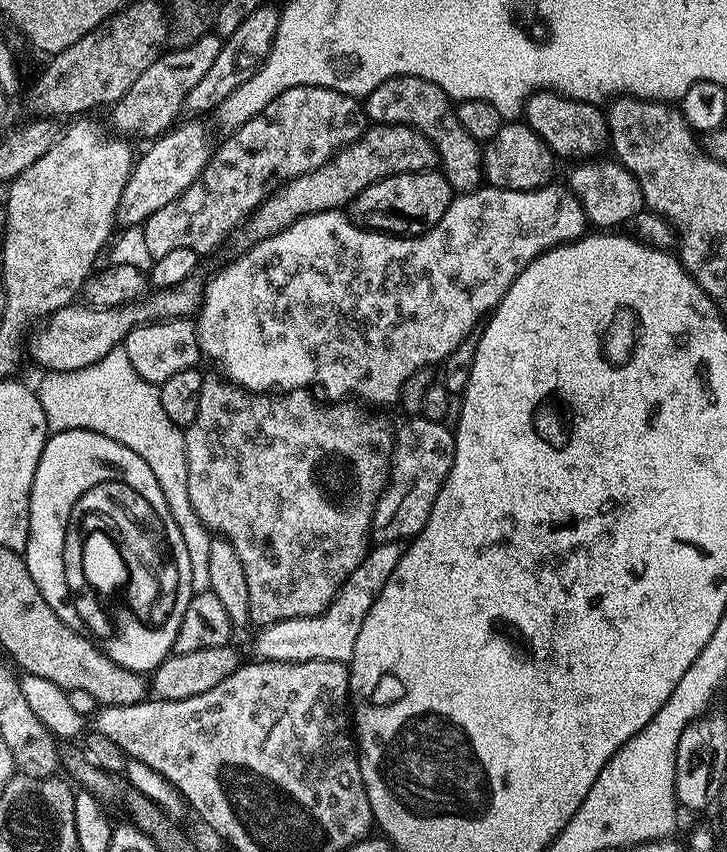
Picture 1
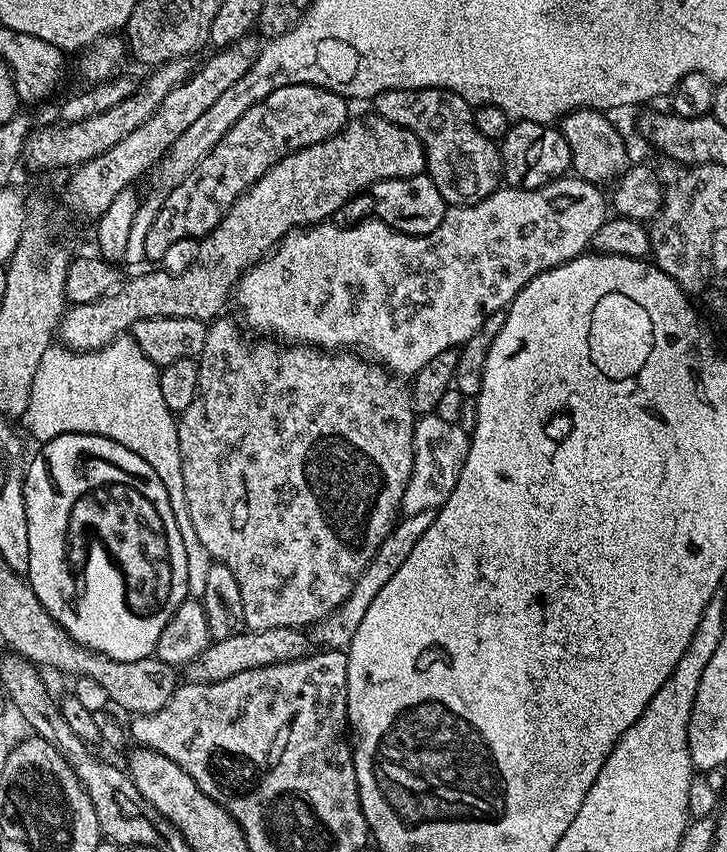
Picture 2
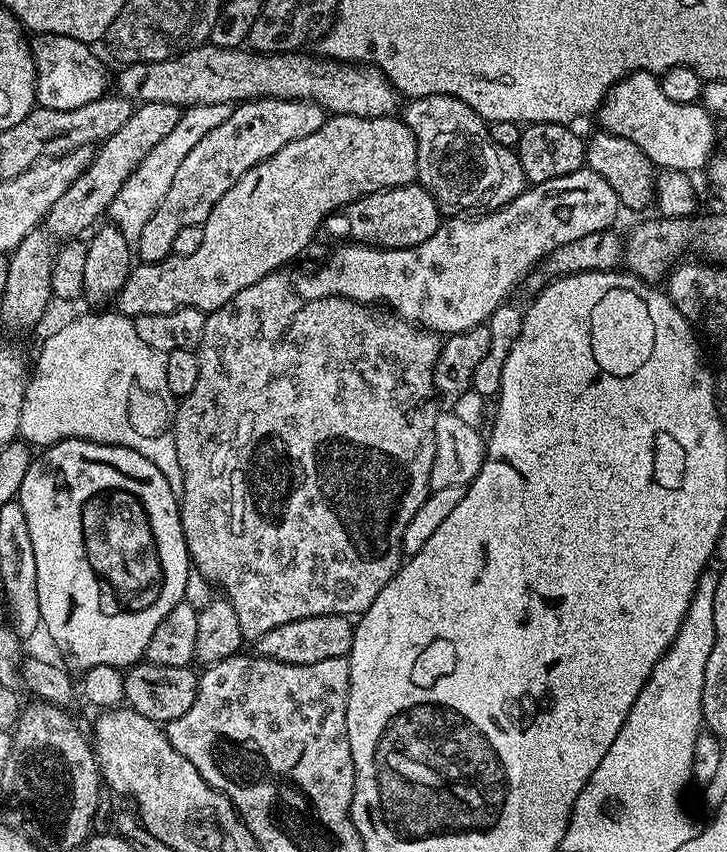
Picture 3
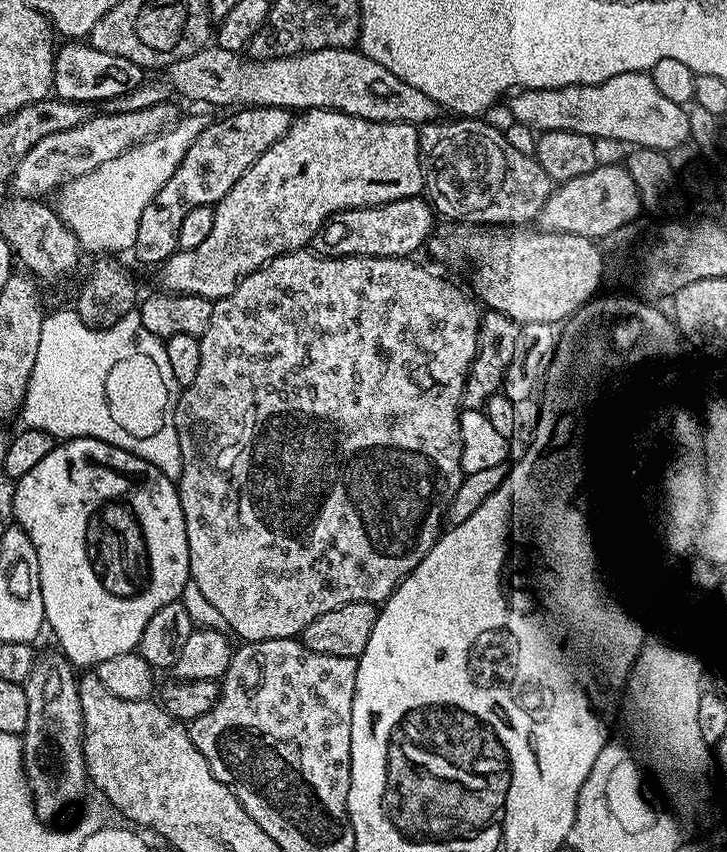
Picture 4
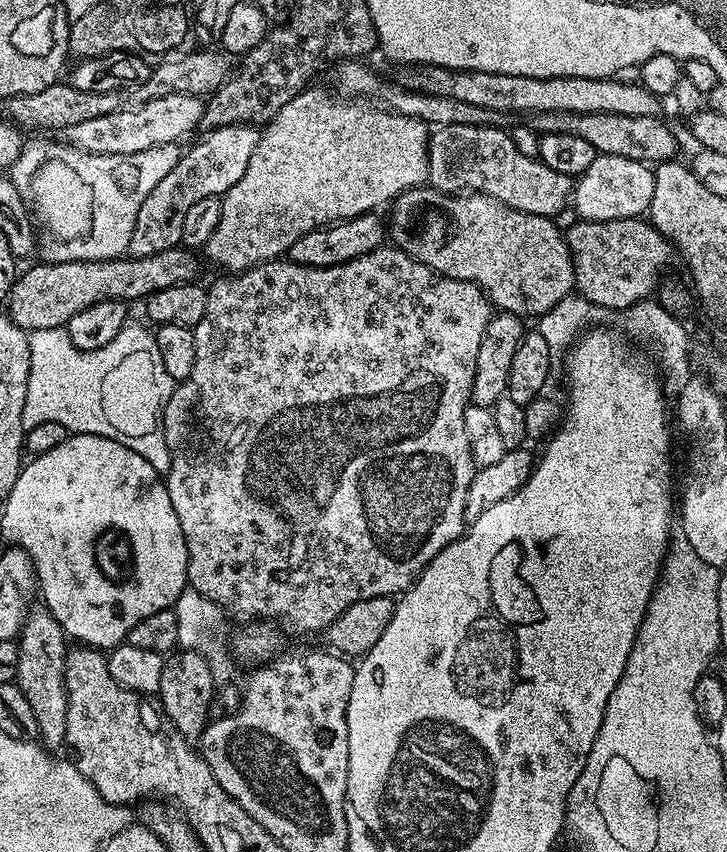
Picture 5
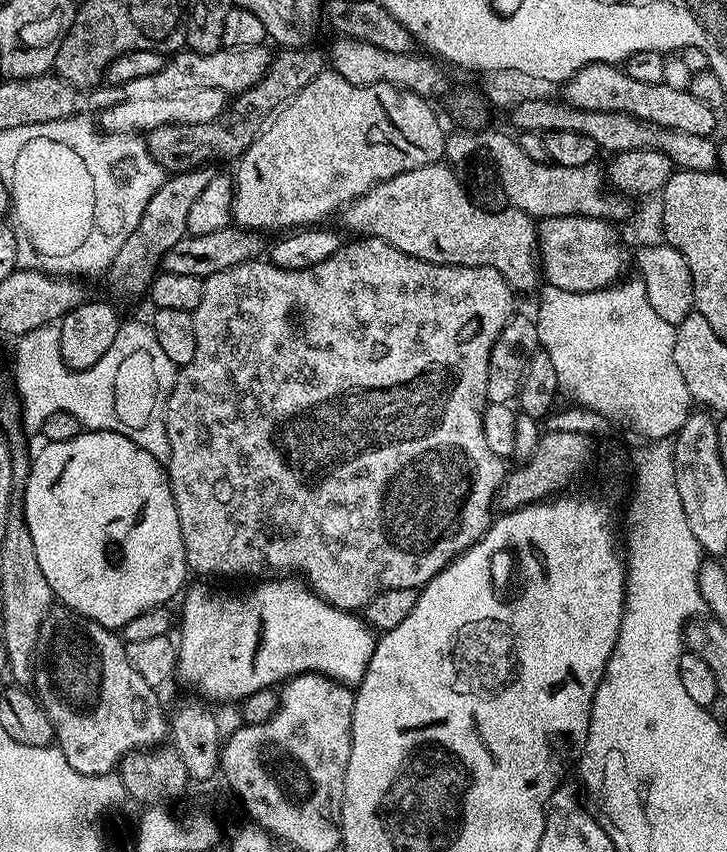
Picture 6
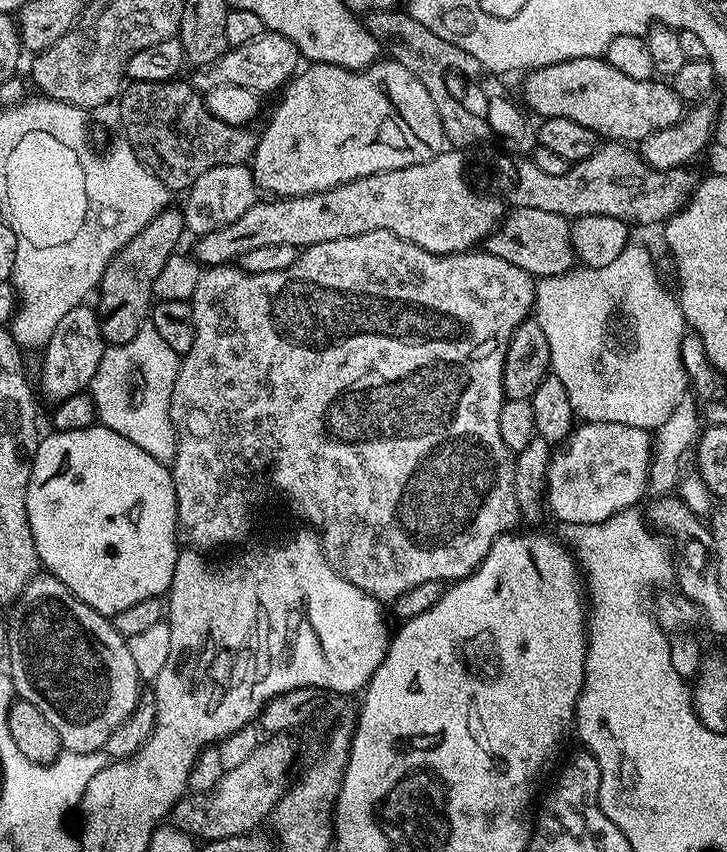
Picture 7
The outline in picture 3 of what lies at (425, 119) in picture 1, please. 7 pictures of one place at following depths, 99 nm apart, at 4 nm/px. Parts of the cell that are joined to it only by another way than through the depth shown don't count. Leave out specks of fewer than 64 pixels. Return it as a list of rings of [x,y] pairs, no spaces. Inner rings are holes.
[[[446,94],[418,96],[409,99],[402,108],[404,125],[414,134],[418,162],[416,180],[436,199],[436,203],[448,214],[483,214],[496,212],[506,206],[526,187],[520,157],[511,148],[503,148],[488,137],[488,124],[466,102]]]

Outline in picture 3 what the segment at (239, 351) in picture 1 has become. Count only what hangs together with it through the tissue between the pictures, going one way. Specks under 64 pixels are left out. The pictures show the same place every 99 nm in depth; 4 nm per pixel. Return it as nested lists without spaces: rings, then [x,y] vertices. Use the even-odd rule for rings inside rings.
[[[585,166],[578,169],[574,174],[566,174],[562,178],[550,178],[550,182],[542,182],[541,184],[533,184],[525,187],[522,194],[518,194],[518,198],[514,198],[506,206],[502,206],[496,212],[485,212],[477,215],[475,218],[448,218],[441,223],[439,230],[430,238],[426,238],[426,242],[418,242],[418,246],[410,246],[409,248],[377,248],[370,244],[361,244],[359,242],[344,242],[339,245],[340,248],[321,268],[316,268],[313,272],[305,274],[301,280],[295,281],[296,290],[301,296],[305,296],[308,300],[321,300],[327,296],[340,296],[343,300],[354,300],[357,304],[365,306],[380,306],[376,304],[385,304],[385,309],[391,310],[399,315],[400,319],[415,324],[429,332],[437,334],[451,334],[456,332],[468,331],[471,328],[483,325],[494,314],[494,310],[498,310],[498,306],[505,303],[509,299],[508,296],[524,279],[528,276],[532,264],[536,264],[539,260],[547,261],[556,249],[574,242],[578,238],[582,238],[586,234],[594,234],[603,228],[611,228],[617,222],[616,215],[622,212],[622,205],[618,194],[614,192],[614,186],[610,186],[610,182],[606,182],[606,178],[602,178],[602,174],[592,171],[591,168]]]

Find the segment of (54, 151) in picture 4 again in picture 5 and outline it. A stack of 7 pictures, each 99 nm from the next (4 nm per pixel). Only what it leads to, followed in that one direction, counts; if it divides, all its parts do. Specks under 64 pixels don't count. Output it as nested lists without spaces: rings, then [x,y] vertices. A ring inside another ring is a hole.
[[[166,94],[166,98],[154,98],[114,114],[102,114],[102,118],[78,122],[78,126],[66,129],[66,140],[75,148],[94,154],[138,154],[142,150],[150,150],[156,144],[176,144],[183,136],[197,131],[200,119],[204,116],[204,106],[205,101],[199,96]]]

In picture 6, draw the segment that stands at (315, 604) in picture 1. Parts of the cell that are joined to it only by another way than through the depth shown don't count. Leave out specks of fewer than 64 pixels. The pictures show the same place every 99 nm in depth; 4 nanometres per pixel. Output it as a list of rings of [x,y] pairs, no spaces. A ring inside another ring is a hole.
[[[373,236],[356,238],[353,241],[353,244],[345,243],[341,246],[330,258],[326,258],[326,262],[318,262],[318,266],[310,266],[306,270],[282,270],[267,259],[257,258],[247,260],[245,264],[239,264],[230,270],[222,270],[218,274],[203,277],[202,302],[192,313],[194,338],[198,338],[198,346],[194,346],[194,358],[190,358],[190,362],[177,371],[176,381],[164,411],[164,425],[170,442],[170,458],[166,461],[168,485],[172,488],[178,510],[178,526],[182,530],[186,562],[195,575],[196,572],[200,575],[197,577],[260,575],[263,577],[265,574],[299,574],[308,587],[317,596],[322,597],[327,604],[345,610],[362,610],[375,596],[382,594],[382,590],[423,588],[460,553],[479,542],[492,525],[496,494],[504,484],[506,467],[504,468],[505,461],[502,457],[494,454],[494,450],[490,450],[490,446],[486,443],[486,434],[482,434],[482,418],[485,408],[489,405],[486,394],[486,374],[490,366],[490,352],[494,342],[514,315],[514,309],[512,309],[514,290],[508,285],[503,274],[493,268],[463,268],[449,264],[431,264],[414,258],[410,254],[402,254],[402,250]]]

